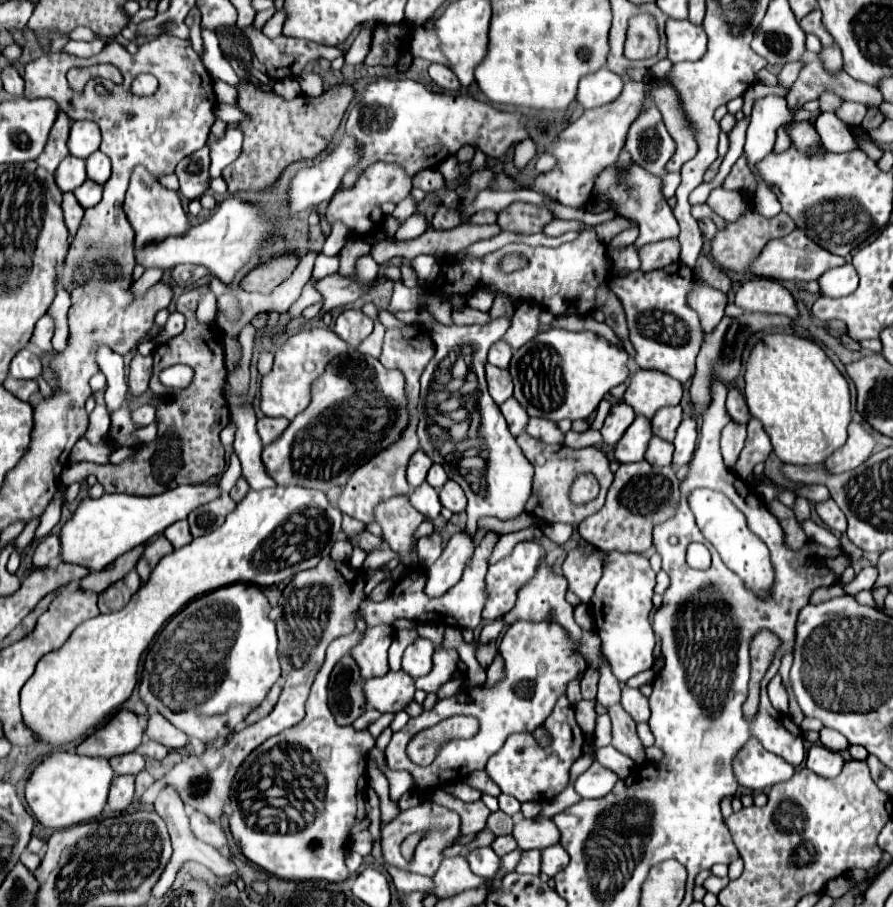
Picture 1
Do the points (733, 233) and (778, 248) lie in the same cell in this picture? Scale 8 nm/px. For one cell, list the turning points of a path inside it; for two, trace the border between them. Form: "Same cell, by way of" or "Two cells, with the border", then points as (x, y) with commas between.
Two cells, with the border (749, 275), (750, 268), (765, 248), (765, 245), (773, 239), (786, 237), (796, 228)

